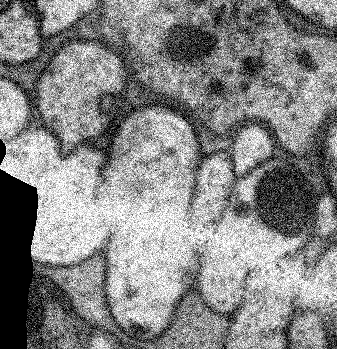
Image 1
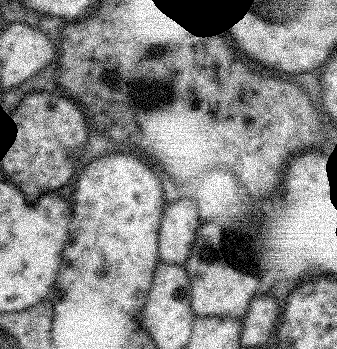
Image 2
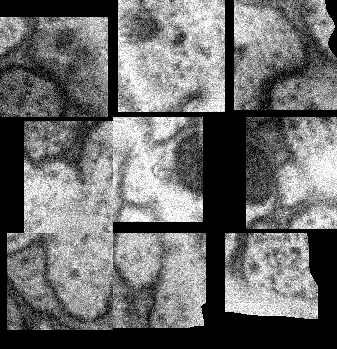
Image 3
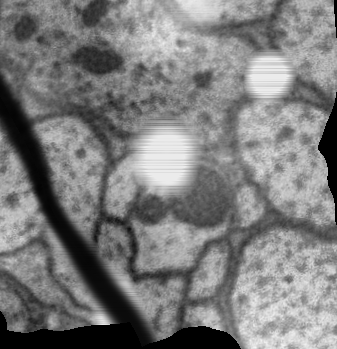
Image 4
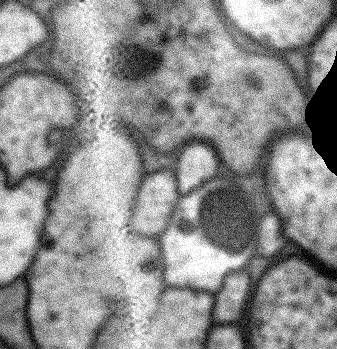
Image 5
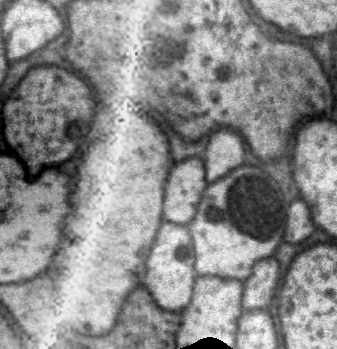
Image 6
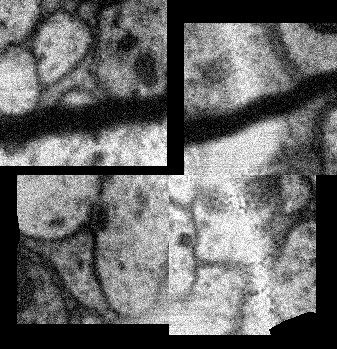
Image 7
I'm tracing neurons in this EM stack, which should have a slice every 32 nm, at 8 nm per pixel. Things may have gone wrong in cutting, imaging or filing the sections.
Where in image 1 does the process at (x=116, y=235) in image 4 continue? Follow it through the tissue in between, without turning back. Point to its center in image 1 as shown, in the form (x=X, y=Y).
(x=222, y=277)

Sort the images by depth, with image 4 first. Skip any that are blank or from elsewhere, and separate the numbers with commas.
4, 3, 7, 2, 6, 5, 1

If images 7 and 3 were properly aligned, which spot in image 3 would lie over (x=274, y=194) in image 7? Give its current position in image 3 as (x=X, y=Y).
(x=274, y=191)

